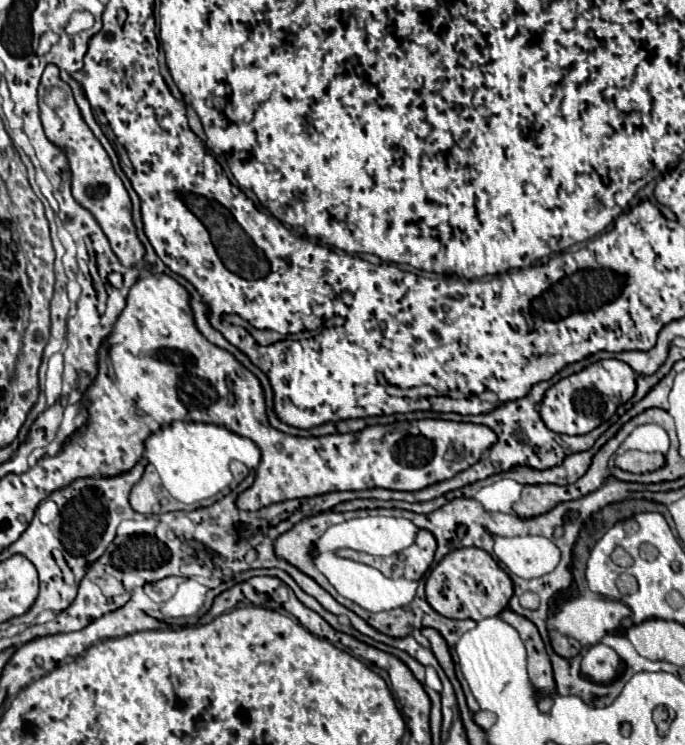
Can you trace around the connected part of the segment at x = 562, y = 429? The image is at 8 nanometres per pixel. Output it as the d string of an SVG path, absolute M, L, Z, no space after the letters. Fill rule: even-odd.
M601 359L591 363L589 367L563 377L549 391L545 391L545 399L541 401L541 419L543 423L555 431L565 435L583 435L607 421L615 409L625 403L635 393L635 371L619 361L619 359Z

